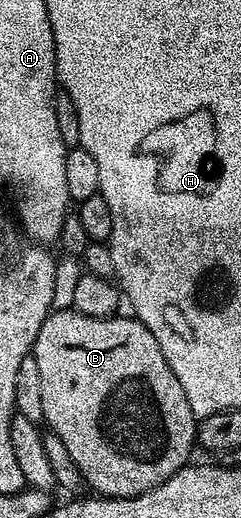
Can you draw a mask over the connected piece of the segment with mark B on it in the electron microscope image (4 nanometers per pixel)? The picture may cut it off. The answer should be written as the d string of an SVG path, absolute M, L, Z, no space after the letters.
M66 310L66 312L50 311L49 316L43 322L39 334L33 343L31 355L38 366L40 377L40 393L43 402L44 423L48 431L59 434L63 441L63 446L67 446L67 454L71 454L71 462L79 468L83 474L86 485L90 489L94 488L96 495L101 498L111 500L122 500L138 496L144 492L150 492L155 486L167 482L181 468L190 463L189 455L195 449L197 439L198 417L193 415L191 402L187 402L187 394L183 394L183 386L179 386L179 379L175 376L175 371L167 364L167 358L163 358L163 353L159 348L159 343L155 340L154 334L151 334L147 326L132 315L118 314L103 318L87 318L83 314Z

